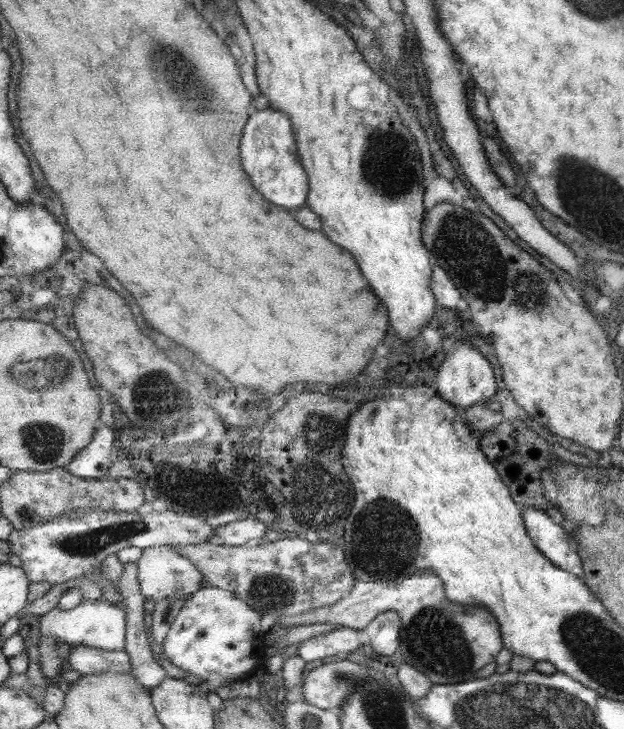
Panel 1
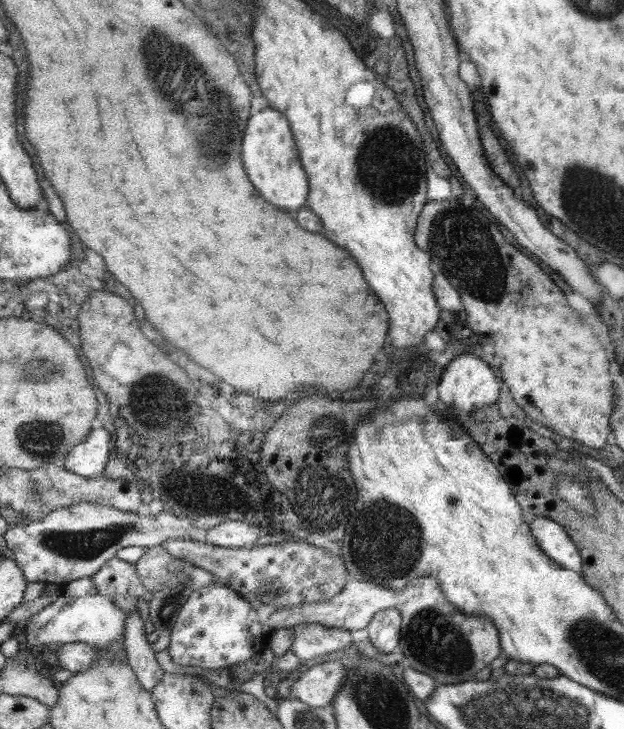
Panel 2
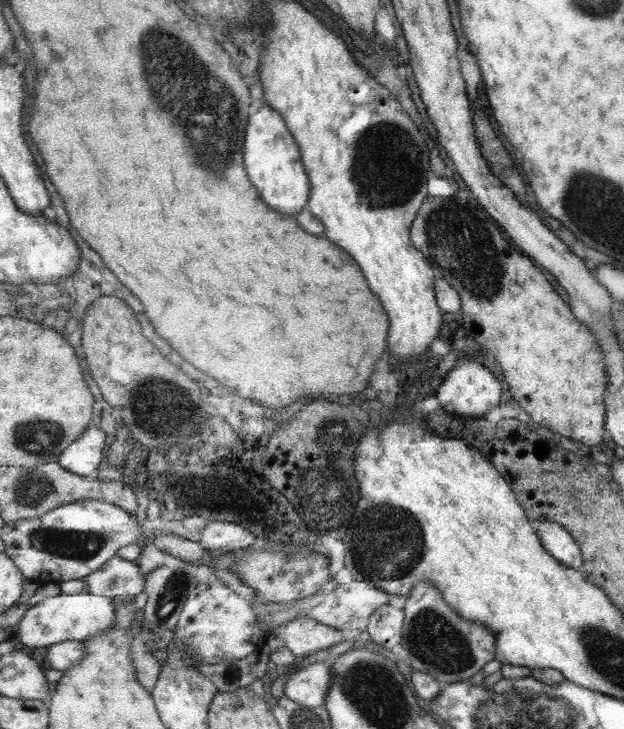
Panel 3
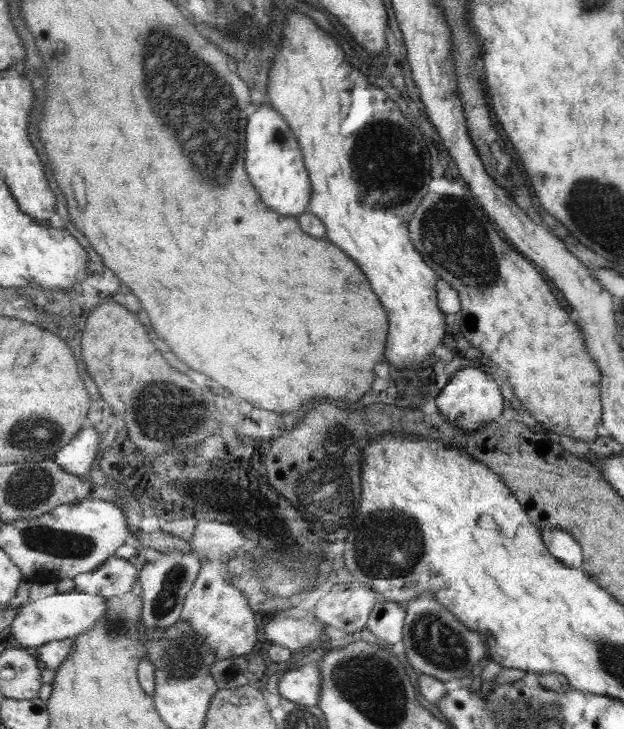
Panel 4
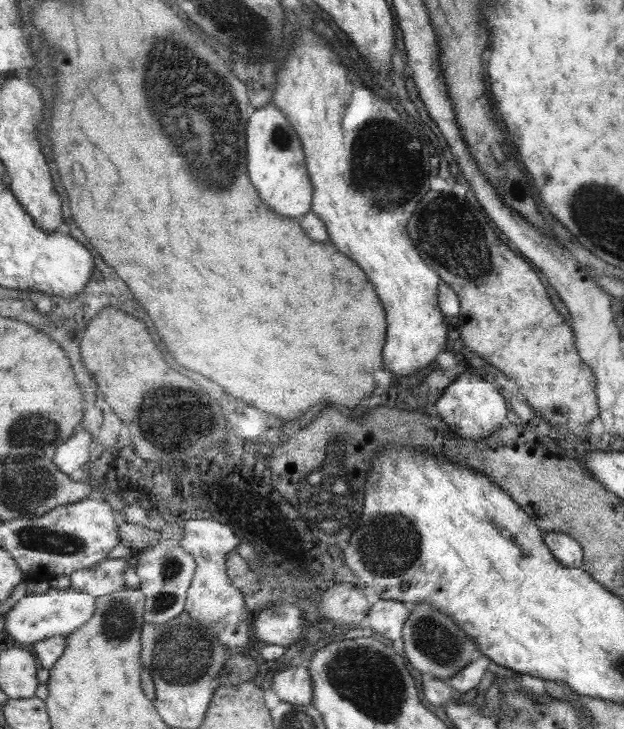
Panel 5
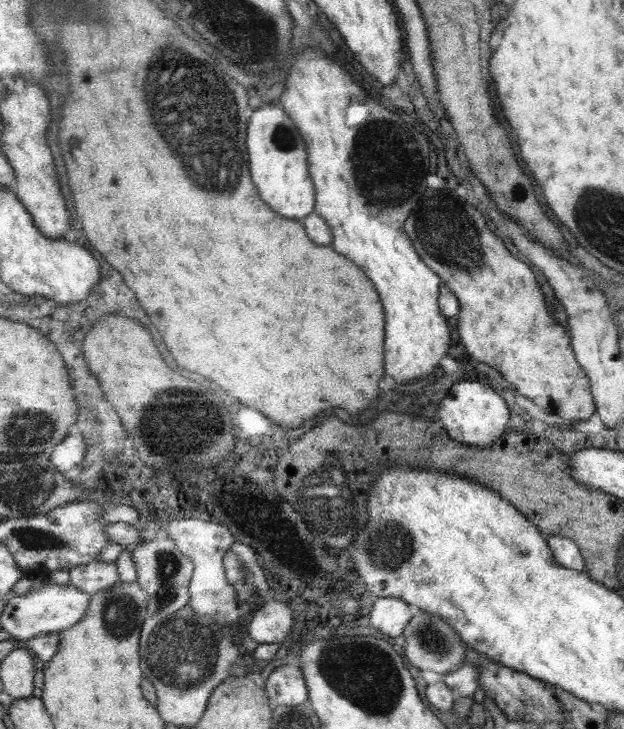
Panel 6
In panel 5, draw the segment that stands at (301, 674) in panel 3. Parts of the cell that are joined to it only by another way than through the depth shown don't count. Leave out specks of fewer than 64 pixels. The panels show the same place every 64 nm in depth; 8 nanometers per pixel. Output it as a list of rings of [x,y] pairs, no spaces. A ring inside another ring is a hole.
[[[306,663],[287,667],[275,673],[270,681],[271,692],[277,696],[279,702],[293,704],[309,704],[311,702],[311,675]]]

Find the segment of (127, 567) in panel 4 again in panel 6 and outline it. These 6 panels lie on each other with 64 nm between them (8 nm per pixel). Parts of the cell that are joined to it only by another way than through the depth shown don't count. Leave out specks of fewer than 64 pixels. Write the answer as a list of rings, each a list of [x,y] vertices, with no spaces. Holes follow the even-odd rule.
[[[92,560],[68,570],[68,584],[88,595],[107,590],[117,582],[119,582],[119,577],[115,561],[106,563]]]

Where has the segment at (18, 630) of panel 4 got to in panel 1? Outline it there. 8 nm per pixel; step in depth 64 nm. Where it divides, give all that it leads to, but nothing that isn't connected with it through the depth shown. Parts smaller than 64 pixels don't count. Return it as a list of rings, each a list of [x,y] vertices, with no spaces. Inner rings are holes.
[[[101,597],[99,600],[91,601],[83,599],[78,606],[72,610],[60,611],[57,607],[50,612],[39,616],[40,639],[43,637],[55,637],[59,641],[70,645],[85,645],[91,648],[99,648],[107,651],[123,651],[125,644],[125,629],[127,612],[117,605]]]

